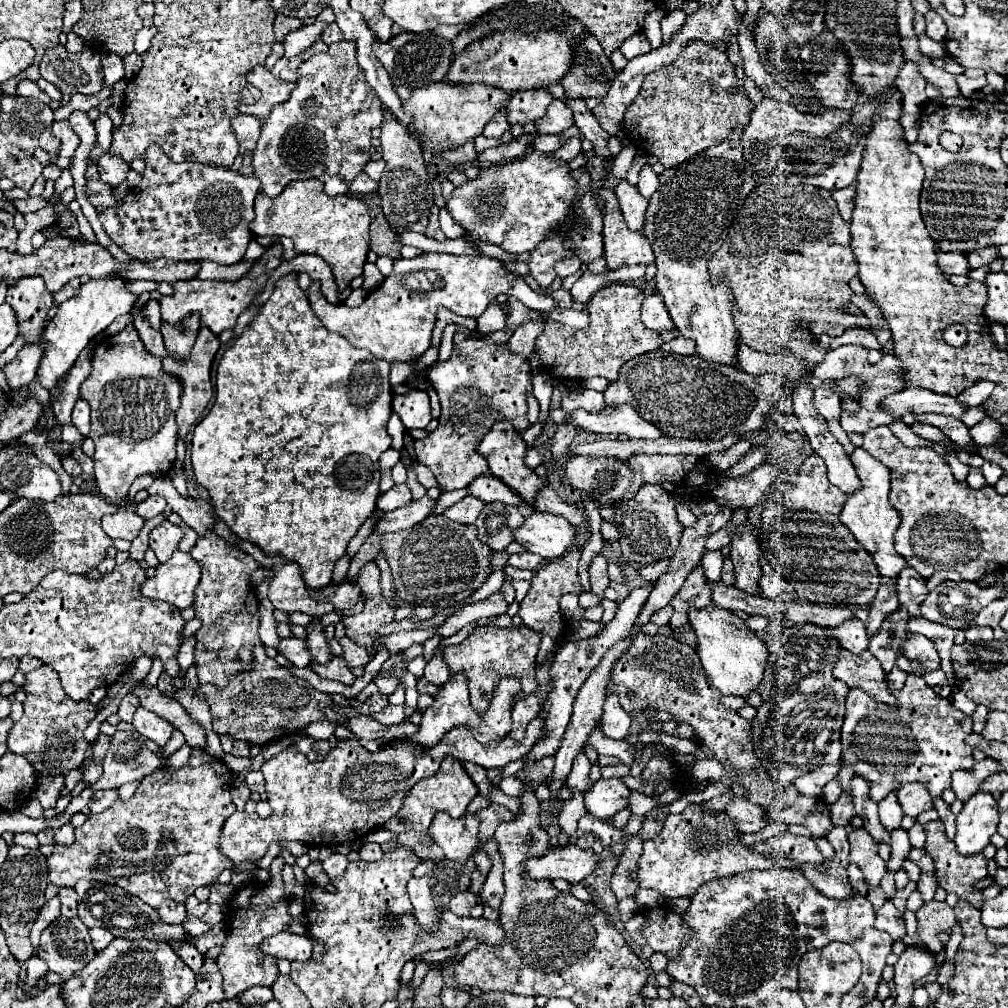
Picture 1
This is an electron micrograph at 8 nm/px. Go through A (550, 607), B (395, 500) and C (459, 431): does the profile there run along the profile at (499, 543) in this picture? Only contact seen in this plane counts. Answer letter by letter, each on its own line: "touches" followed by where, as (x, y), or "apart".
A: apart
B: apart
C: apart

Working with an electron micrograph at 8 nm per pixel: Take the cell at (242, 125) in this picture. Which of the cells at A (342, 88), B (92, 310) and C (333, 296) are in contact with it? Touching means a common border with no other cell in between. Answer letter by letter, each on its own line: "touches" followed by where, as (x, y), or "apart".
A: touches (259, 134)
B: apart
C: apart

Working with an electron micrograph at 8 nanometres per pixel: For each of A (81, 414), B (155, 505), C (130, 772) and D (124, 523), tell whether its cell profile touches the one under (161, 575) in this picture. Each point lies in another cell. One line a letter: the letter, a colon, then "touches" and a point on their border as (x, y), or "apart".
A: apart
B: apart
C: apart
D: apart

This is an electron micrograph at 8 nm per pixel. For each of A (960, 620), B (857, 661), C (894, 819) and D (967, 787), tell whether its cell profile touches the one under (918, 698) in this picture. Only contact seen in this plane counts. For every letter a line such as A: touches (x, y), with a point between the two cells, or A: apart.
A: apart
B: touches (874, 698)
C: touches (886, 795)
D: touches (960, 770)

